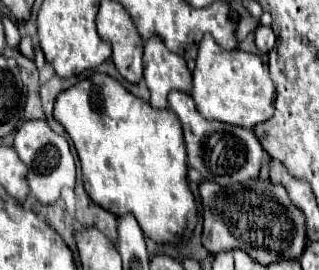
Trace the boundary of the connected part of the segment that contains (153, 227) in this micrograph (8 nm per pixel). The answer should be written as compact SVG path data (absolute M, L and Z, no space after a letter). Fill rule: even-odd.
M94 74L58 94L54 104L54 118L64 126L76 146L84 174L84 188L96 204L116 216L132 212L142 232L158 244L180 242L192 234L192 228L196 224L196 202L194 194L188 188L188 164L180 122L168 108L152 108L146 100L130 94L112 76Z

